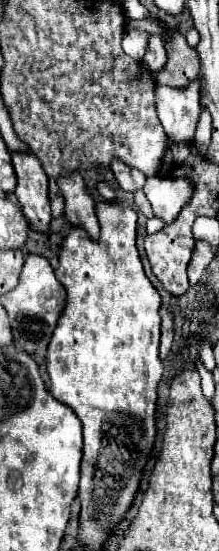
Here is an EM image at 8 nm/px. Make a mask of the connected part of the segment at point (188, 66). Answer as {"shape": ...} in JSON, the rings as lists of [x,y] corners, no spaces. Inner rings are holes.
{"shape":[[[159,18],[127,20],[127,28],[139,28],[163,38],[163,44],[167,50],[167,64],[165,64],[165,70],[153,74],[157,84],[171,86],[171,88],[185,88],[189,82],[197,78],[199,60],[195,60],[195,48],[189,48],[185,36],[179,34],[175,28],[169,28]]]}

